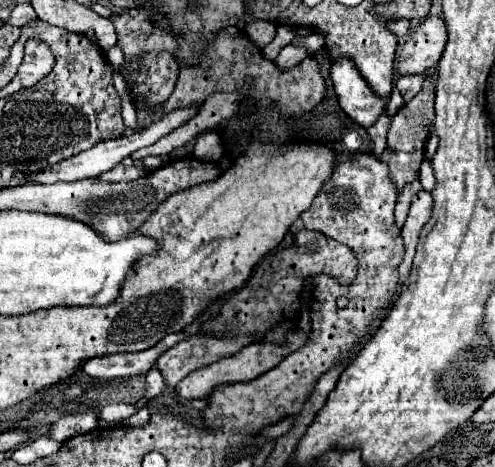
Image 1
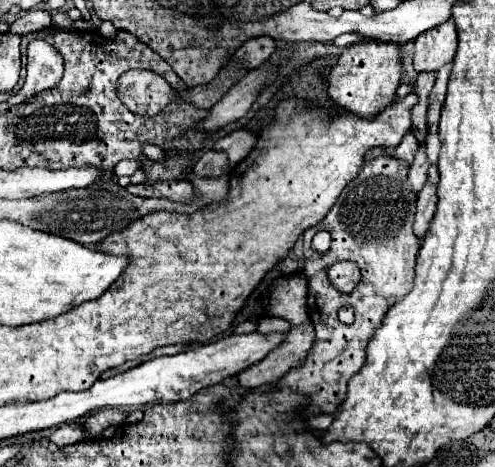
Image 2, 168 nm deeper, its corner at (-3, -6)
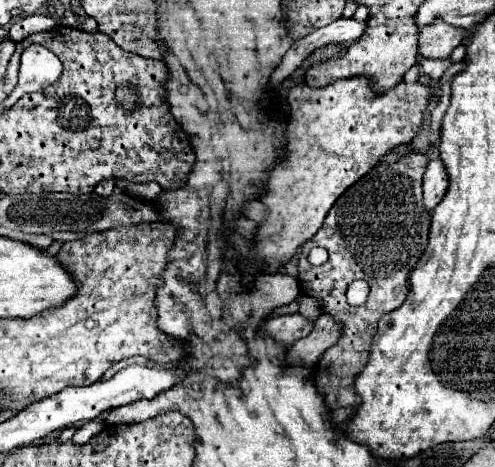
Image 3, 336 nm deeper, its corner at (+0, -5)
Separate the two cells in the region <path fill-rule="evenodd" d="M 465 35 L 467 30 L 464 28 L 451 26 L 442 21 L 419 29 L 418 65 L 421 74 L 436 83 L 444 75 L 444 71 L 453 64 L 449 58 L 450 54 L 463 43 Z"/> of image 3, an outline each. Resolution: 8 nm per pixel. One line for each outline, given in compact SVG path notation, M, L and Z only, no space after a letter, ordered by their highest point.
M442 21L433 22L419 29L418 54L421 58L446 59L463 43L467 35L464 28L448 25Z
M419 57L418 65L421 74L427 76L432 82L437 82L444 75L444 71L453 64L450 58L446 59L429 59Z

